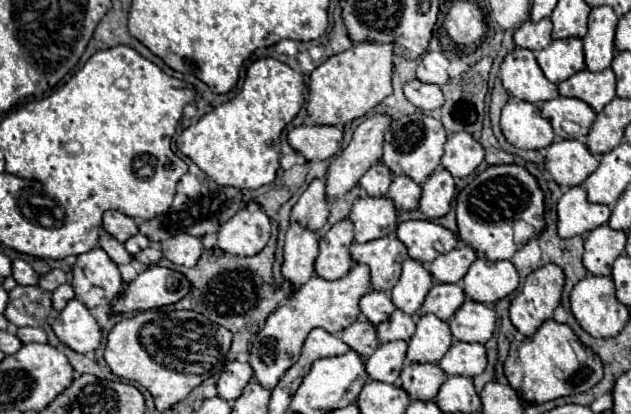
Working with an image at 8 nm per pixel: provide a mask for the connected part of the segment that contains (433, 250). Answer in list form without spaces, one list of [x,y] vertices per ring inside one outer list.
[[[408,220],[398,226],[398,238],[408,246],[410,258],[432,262],[436,256],[456,248],[458,238],[452,230],[432,220]]]

